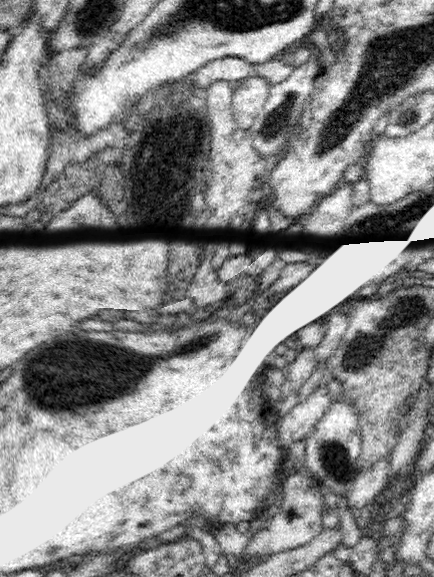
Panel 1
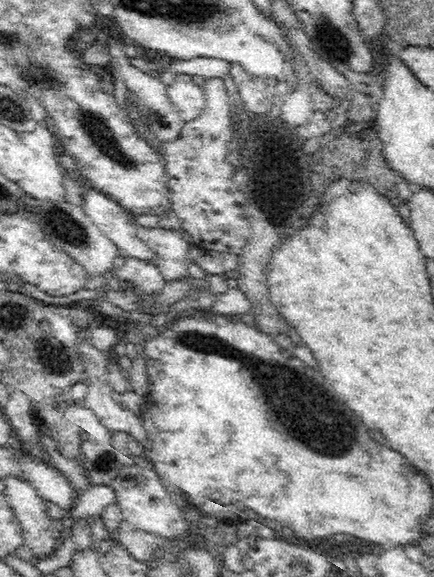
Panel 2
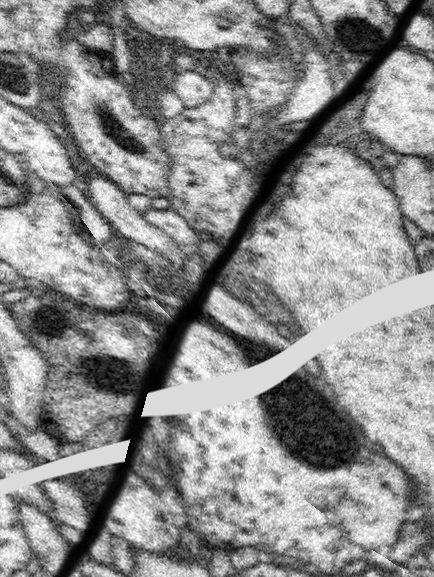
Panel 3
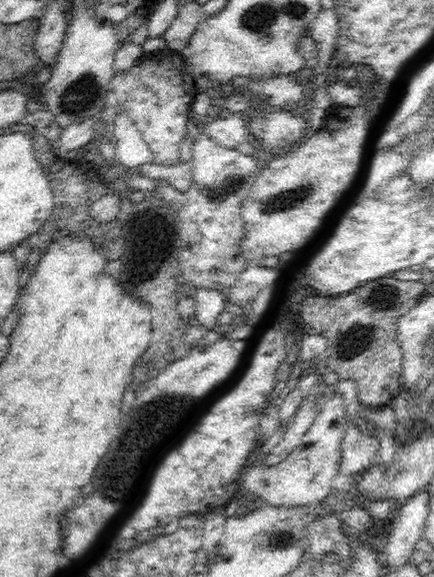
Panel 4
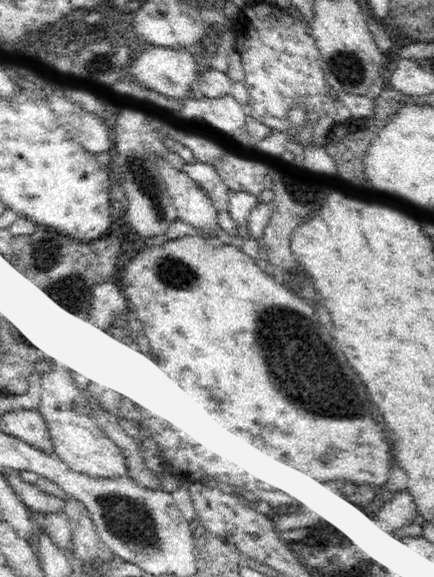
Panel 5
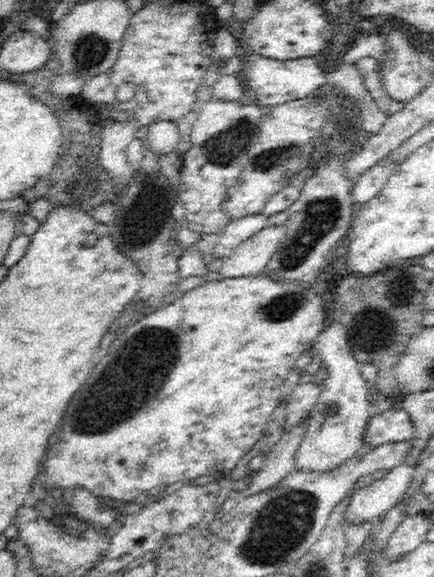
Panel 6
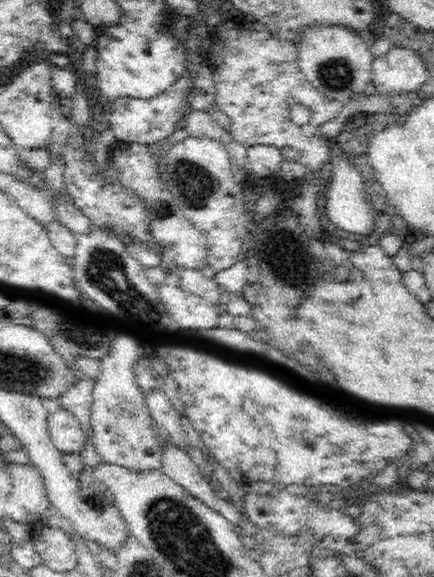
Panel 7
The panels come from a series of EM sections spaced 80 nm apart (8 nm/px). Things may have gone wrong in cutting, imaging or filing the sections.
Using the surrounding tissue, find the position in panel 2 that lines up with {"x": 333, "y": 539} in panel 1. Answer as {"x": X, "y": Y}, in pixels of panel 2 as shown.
{"x": 113, "y": 525}

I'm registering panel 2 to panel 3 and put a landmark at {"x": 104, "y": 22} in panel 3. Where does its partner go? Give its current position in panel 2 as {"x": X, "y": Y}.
{"x": 99, "y": 43}

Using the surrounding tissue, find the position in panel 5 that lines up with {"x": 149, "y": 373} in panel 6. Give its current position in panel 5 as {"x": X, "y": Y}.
{"x": 283, "y": 357}

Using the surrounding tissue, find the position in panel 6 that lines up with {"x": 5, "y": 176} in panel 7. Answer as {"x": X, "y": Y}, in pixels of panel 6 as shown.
{"x": 425, "y": 126}

